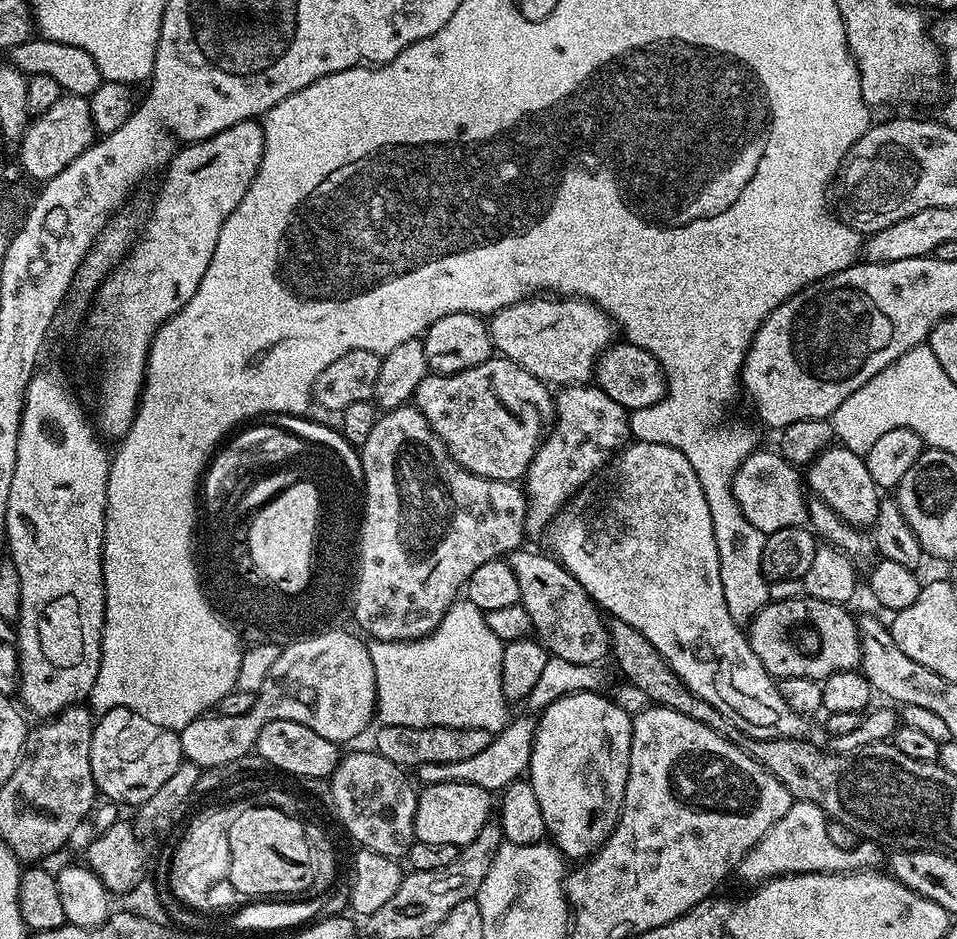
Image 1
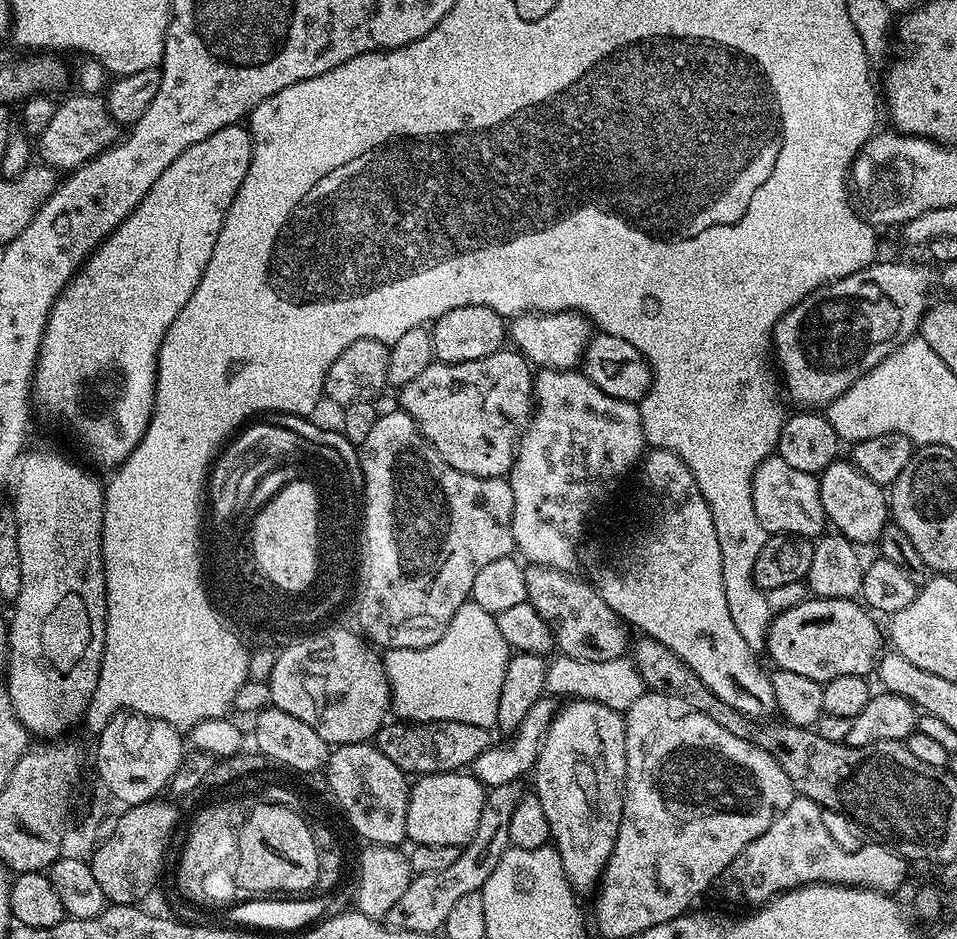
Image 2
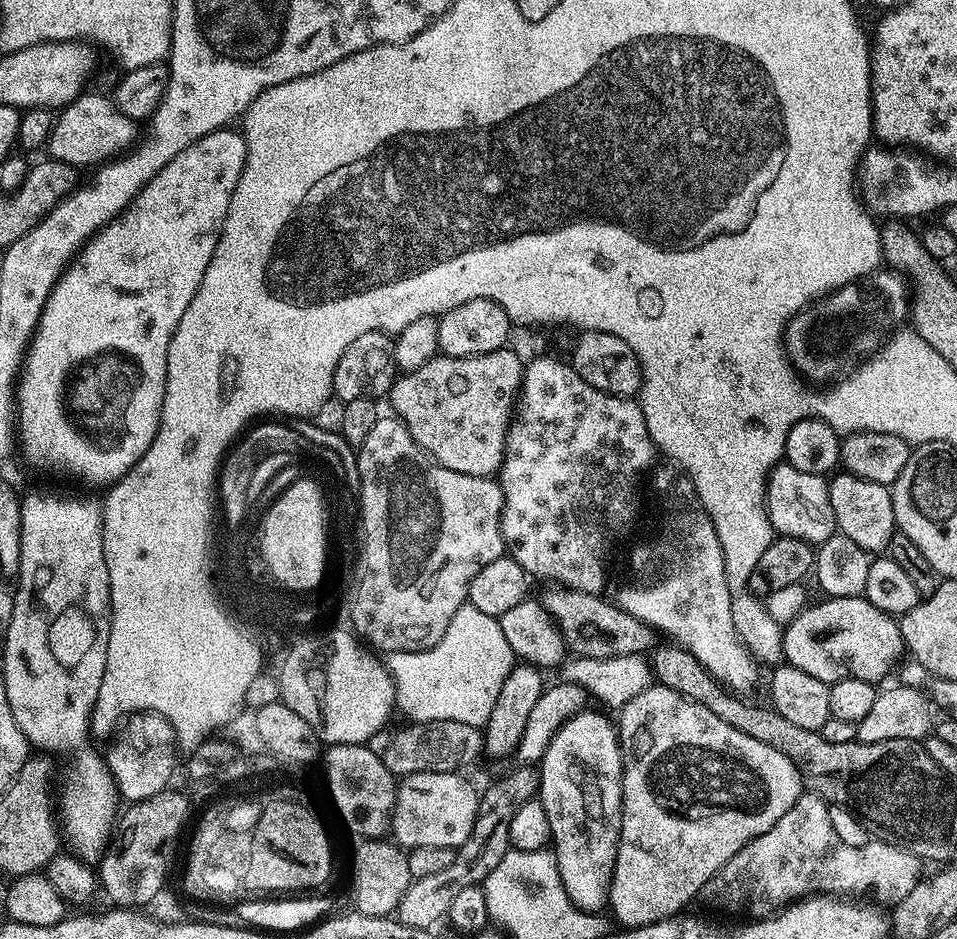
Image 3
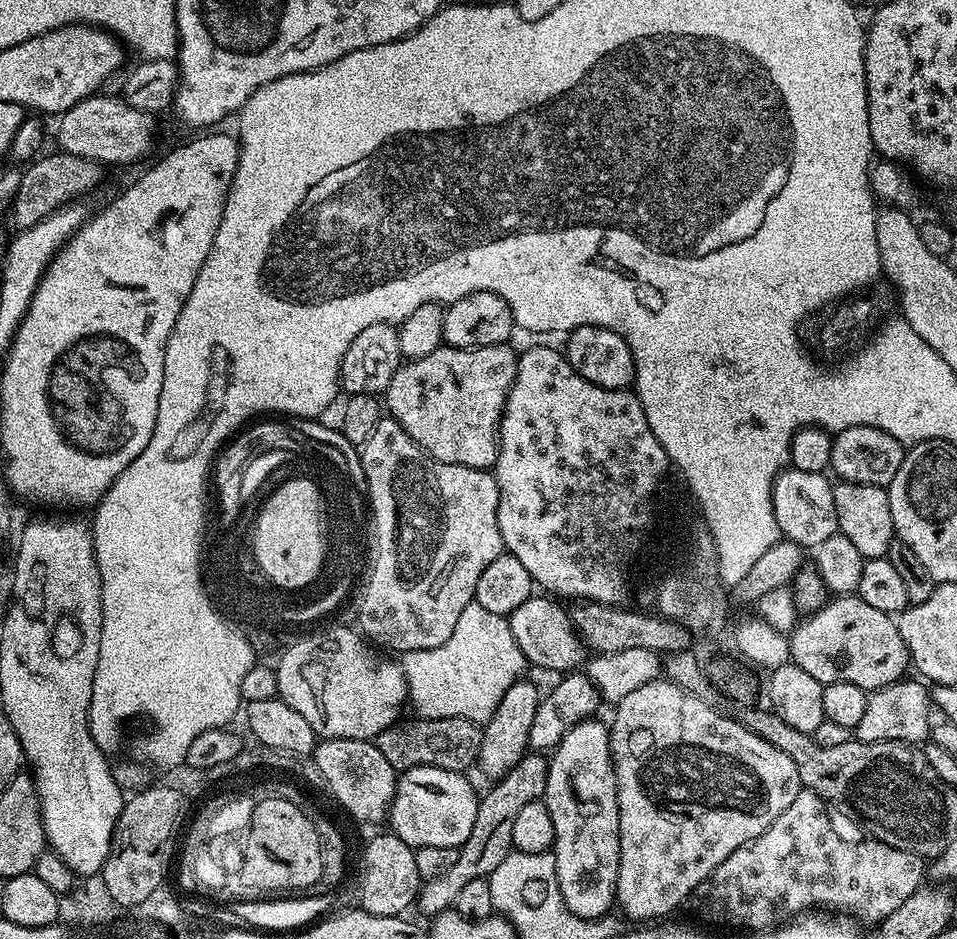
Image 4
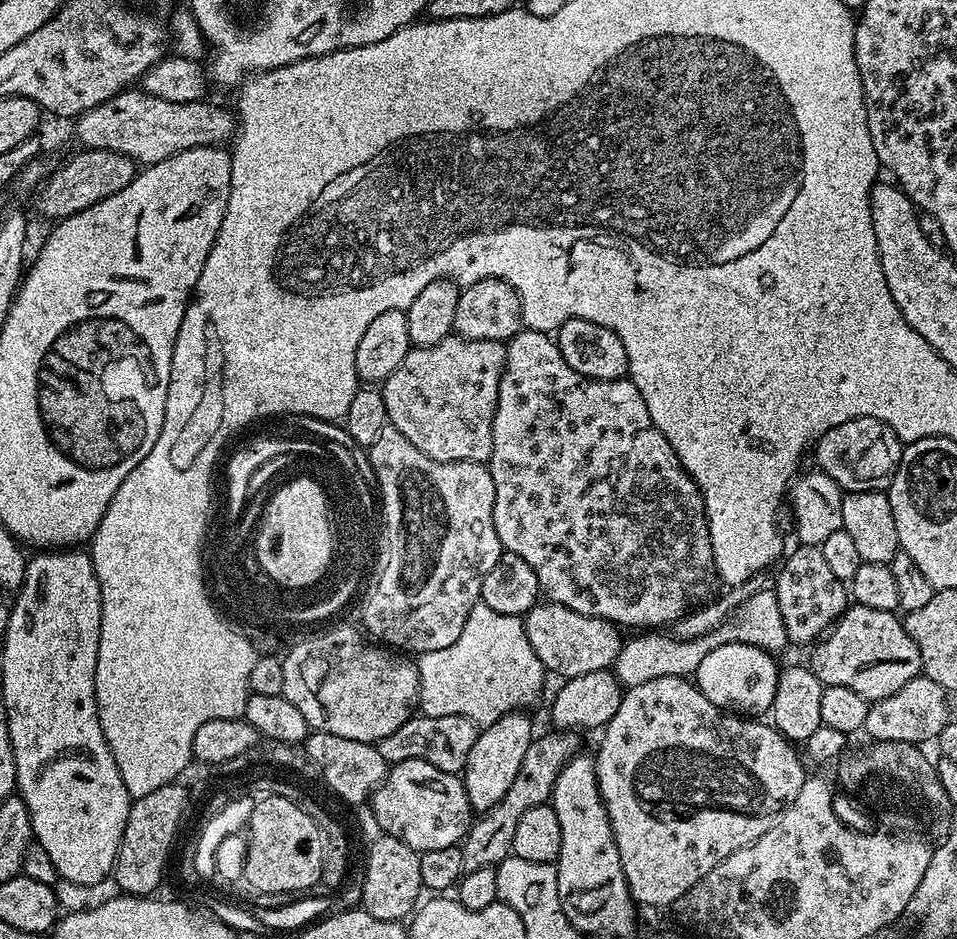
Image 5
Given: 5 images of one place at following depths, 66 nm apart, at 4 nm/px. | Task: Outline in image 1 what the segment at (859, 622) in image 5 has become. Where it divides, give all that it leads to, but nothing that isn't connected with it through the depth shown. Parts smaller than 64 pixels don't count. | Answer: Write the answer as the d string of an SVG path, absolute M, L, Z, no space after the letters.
M806 595L795 600L773 600L752 617L746 635L769 676L823 681L835 672L851 672L860 663L856 616L848 610L845 605L822 602Z

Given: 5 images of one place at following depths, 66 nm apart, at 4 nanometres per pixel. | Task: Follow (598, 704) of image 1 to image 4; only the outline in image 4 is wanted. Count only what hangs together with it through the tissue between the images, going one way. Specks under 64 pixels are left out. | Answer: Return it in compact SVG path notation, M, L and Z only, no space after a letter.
M589 718L583 720L581 724L576 724L560 739L559 744L551 749L550 759L548 760L546 790L542 797L546 810L550 810L550 819L554 821L554 842L552 843L551 851L554 853L556 861L556 873L558 874L558 882L562 890L562 898L566 902L566 906L570 906L570 910L584 920L597 920L599 916L609 915L613 911L611 908L614 908L616 904L616 878L620 871L618 840L614 835L614 826L620 823L620 811L618 810L618 798L616 797L616 766L612 762L612 742L609 725L607 723L599 724L598 721L599 719Z

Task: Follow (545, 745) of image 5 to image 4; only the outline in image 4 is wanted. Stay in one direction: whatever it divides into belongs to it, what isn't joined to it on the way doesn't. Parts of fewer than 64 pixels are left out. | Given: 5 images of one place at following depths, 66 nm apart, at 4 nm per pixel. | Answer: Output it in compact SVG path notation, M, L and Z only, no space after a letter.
M526 754L510 769L505 776L499 777L496 784L488 793L479 797L480 805L478 814L474 818L474 830L470 830L470 838L460 845L460 857L442 878L423 881L418 893L418 905L428 918L435 918L441 912L447 912L453 907L461 892L462 886L466 882L483 880L492 875L498 866L502 866L504 860L509 859L513 851L512 827L514 818L518 818L518 813L522 811L522 806L527 806L529 802L541 799L546 790L546 778L548 777L548 760L540 757L540 754Z

